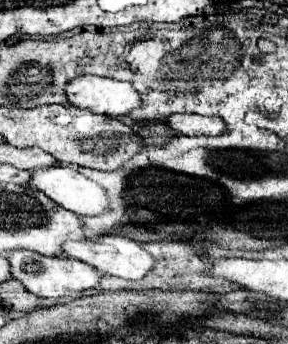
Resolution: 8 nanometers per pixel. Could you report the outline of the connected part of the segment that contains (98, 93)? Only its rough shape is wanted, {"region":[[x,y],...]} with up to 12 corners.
{"region":[[84,75],[68,103],[118,117],[142,105],[126,81]]}

